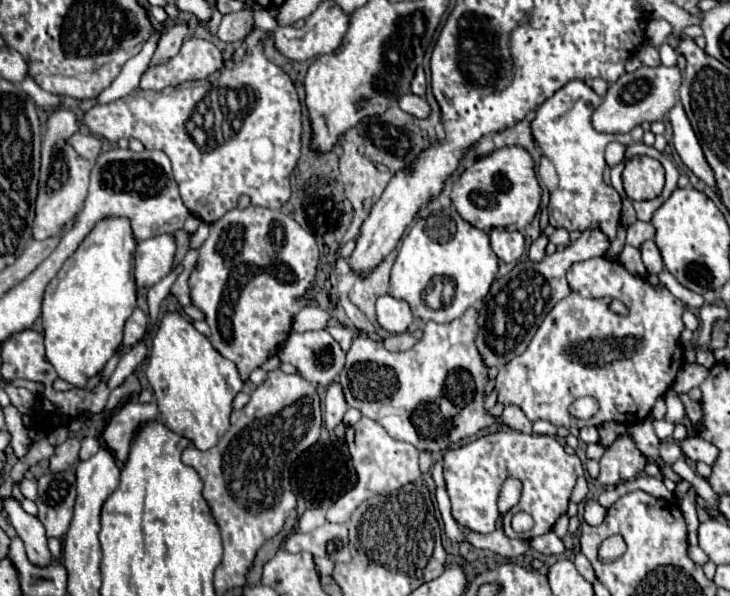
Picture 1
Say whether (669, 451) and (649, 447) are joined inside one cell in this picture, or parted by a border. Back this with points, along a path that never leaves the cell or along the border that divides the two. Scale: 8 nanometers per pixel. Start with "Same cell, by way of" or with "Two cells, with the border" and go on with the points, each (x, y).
Two cells, with the border (662, 440), (662, 443), (658, 447), (658, 455), (659, 458), (663, 460), (663, 462), (665, 462), (665, 464), (667, 465)

